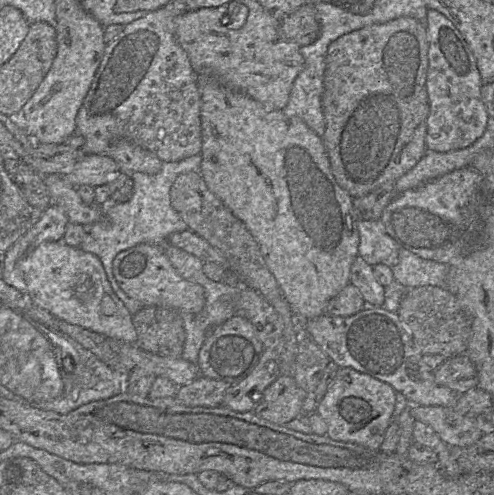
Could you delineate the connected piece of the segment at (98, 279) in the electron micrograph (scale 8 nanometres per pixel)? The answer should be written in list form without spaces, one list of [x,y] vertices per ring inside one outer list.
[[[62,240],[40,244],[24,262],[24,281],[33,304],[48,311],[55,318],[91,330],[109,339],[130,344],[136,343],[137,332],[133,324],[133,315],[114,293],[101,260],[96,255],[83,251],[80,246],[74,248]]]

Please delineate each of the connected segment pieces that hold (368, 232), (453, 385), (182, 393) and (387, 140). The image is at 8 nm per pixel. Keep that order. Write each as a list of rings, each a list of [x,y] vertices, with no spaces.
[[[380,220],[358,221],[359,255],[370,265],[384,264],[392,268],[398,259],[400,246],[386,232]]]
[[[462,353],[445,361],[433,372],[435,382],[463,394],[478,386],[478,373],[474,363]]]
[[[200,376],[193,382],[179,387],[175,398],[189,407],[218,407],[222,405],[231,384]]]
[[[402,16],[385,23],[372,24],[359,30],[344,34],[328,46],[324,71],[324,90],[322,94],[322,111],[326,129],[322,141],[329,157],[331,171],[337,183],[353,198],[367,195],[387,183],[395,183],[410,171],[428,152],[426,147],[427,118],[430,111],[426,79],[428,71],[428,41],[425,23],[412,17]]]

